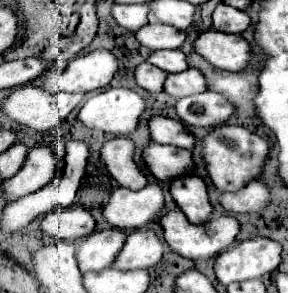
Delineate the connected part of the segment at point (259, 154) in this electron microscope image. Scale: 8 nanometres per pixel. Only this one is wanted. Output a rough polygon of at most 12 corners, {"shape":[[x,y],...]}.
{"shape":[[240,125],[202,139],[214,187],[238,191],[258,179],[268,143]]}

